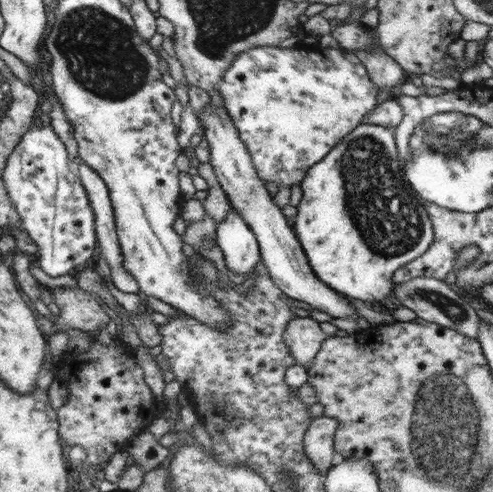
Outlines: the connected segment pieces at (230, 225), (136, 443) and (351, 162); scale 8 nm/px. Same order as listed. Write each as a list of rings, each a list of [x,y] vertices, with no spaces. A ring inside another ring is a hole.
[[[235,208],[217,222],[215,242],[222,249],[225,264],[232,272],[252,274],[261,258],[259,244],[251,226]]]
[[[148,430],[146,433],[136,434],[134,438],[130,438],[130,442],[132,446],[130,446],[129,454],[134,458],[135,465],[146,473],[149,470],[157,470],[170,452],[167,447],[161,446]]]
[[[360,123],[352,132],[349,132],[320,162],[314,164],[308,173],[304,176],[301,182],[303,190],[302,200],[298,203],[296,220],[293,224],[298,240],[301,242],[301,247],[306,253],[308,262],[313,268],[317,277],[325,282],[332,290],[342,293],[343,295],[355,298],[365,304],[381,303],[388,294],[392,295],[393,274],[405,264],[416,260],[422,256],[427,250],[432,241],[434,240],[433,226],[429,219],[425,204],[416,196],[416,192],[410,188],[410,184],[406,184],[400,172],[401,162],[397,155],[397,144],[395,143],[394,129],[391,127],[378,126],[376,124],[362,124]]]

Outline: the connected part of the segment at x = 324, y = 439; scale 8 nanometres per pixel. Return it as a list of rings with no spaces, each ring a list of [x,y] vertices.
[[[332,417],[314,418],[304,435],[304,448],[308,458],[320,474],[327,470],[338,460],[334,448],[334,436],[338,429],[338,420]]]

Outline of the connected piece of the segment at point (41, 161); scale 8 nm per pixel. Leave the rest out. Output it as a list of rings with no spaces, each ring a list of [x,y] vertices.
[[[35,124],[26,131],[21,141],[13,148],[9,156],[9,165],[4,170],[4,183],[17,213],[21,215],[21,230],[35,242],[36,254],[39,256],[39,267],[52,278],[68,274],[72,268],[84,264],[92,258],[96,248],[94,232],[94,213],[90,208],[84,184],[76,174],[70,154],[62,138],[52,126],[44,127]]]

